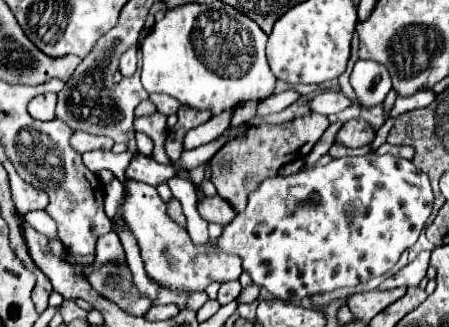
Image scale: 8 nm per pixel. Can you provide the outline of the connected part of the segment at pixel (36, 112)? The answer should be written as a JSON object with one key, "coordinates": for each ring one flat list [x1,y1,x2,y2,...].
{"coordinates":[[48,92,48,94,36,96,36,98,28,104,28,112,30,112,36,120,52,120,52,118,54,118,54,106,56,106,56,94]]}

